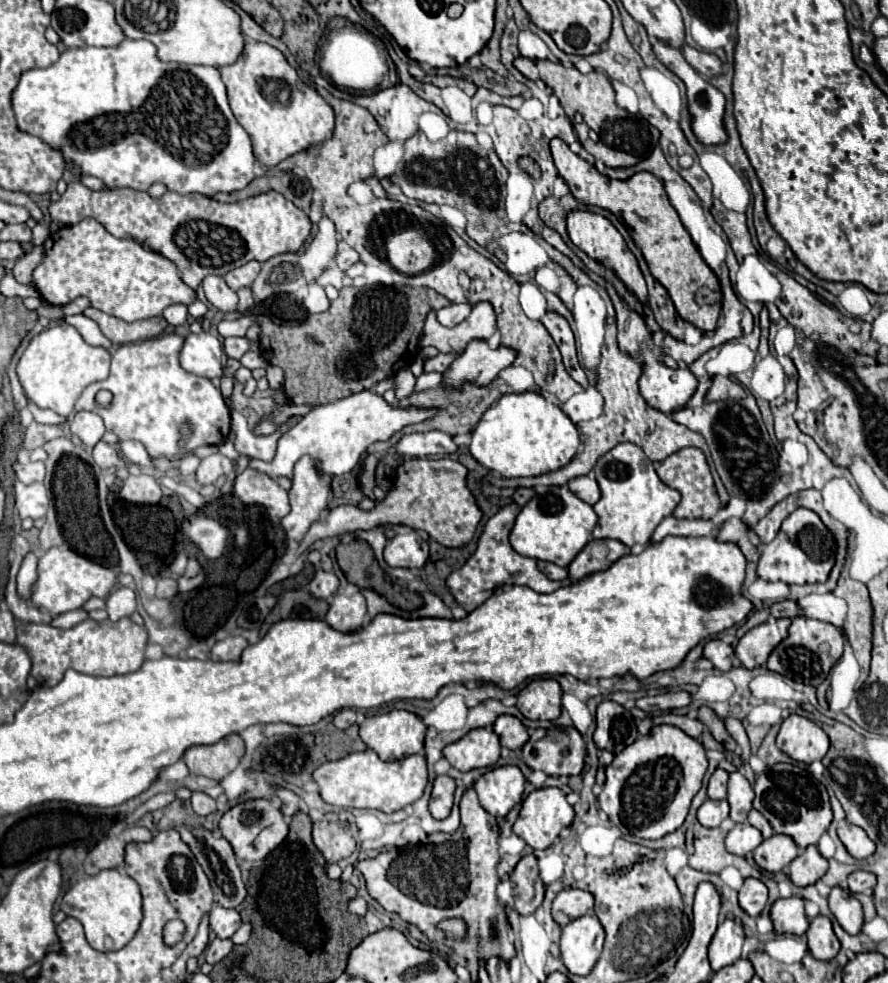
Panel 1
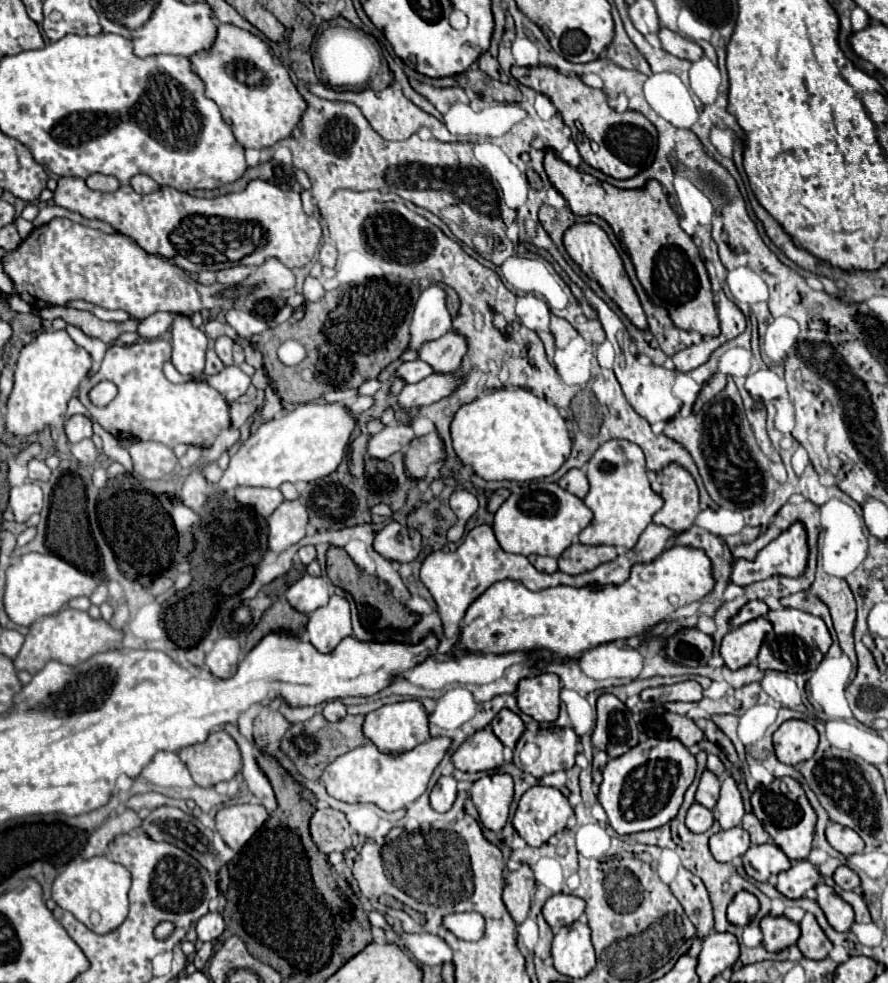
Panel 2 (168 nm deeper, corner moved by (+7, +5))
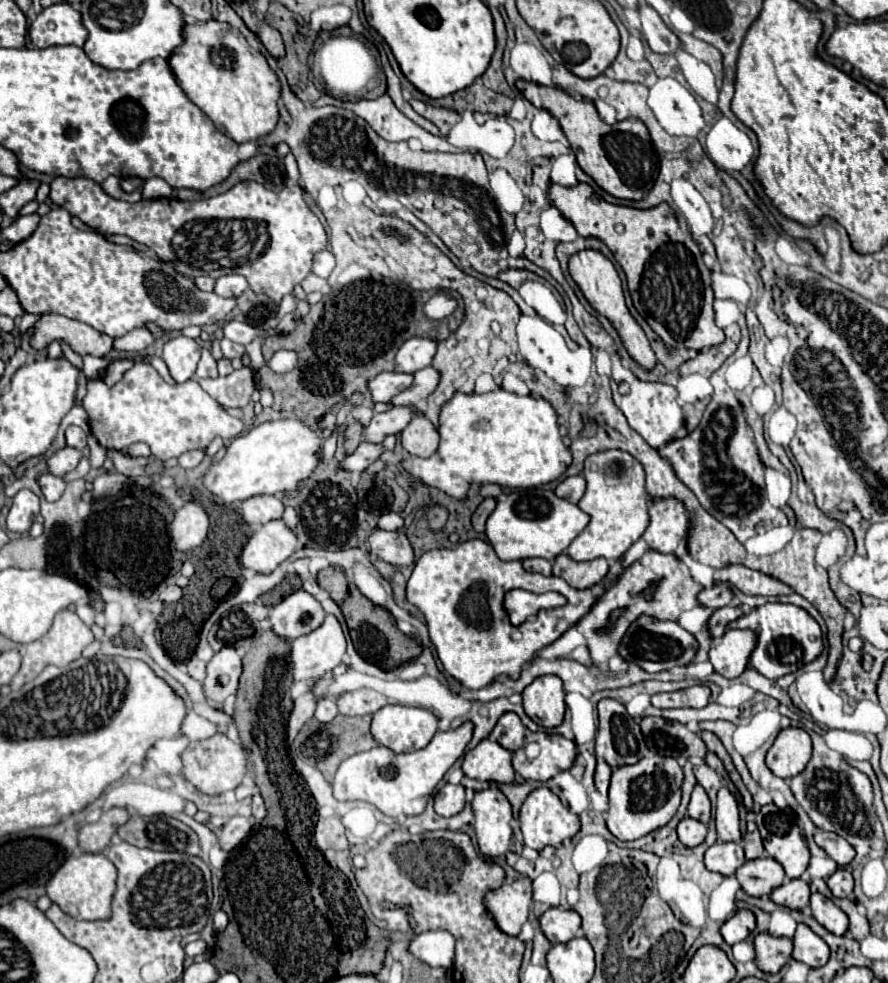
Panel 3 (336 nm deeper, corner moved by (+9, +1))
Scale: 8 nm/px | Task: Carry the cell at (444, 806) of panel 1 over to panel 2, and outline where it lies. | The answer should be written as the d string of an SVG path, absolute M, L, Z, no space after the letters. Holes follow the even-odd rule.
M441 776L431 790L431 806L437 812L447 812L457 798L457 780L453 776Z

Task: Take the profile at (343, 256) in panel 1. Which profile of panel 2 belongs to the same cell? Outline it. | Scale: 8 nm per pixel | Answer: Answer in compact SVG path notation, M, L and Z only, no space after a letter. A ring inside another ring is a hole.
M323 244L323 246L321 246L321 252L319 252L319 262L321 262L321 266L333 268L333 266L335 266L335 260L337 260L337 248L335 248L333 244Z

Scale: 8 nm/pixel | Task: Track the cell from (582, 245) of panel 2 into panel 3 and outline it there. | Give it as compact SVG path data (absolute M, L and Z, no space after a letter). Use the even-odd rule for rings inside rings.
M579 250L575 252L571 258L569 258L569 272L571 272L571 278L577 282L577 286L581 288L581 292L585 294L585 298L589 300L589 304L603 316L607 316L613 326L619 330L621 338L623 338L623 344L625 348L629 350L631 358L637 360L645 370L651 370L657 362L651 346L649 346L649 340L643 332L643 328L635 322L635 318L631 316L627 304L625 304L625 296L623 296L623 286L621 286L621 278L613 266L613 262L603 256L599 250Z

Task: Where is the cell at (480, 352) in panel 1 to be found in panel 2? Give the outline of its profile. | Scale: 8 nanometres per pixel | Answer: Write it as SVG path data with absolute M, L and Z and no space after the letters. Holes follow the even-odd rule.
M453 372L451 376L427 376L417 384L405 384L401 390L397 404L403 412L429 406L433 402L439 402L441 398L449 396L459 384L463 382L463 376L459 372Z

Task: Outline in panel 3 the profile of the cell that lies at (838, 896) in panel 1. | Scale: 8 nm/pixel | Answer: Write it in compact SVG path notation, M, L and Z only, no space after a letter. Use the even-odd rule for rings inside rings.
M821 892L811 894L811 910L813 910L815 920L821 926L825 926L829 932L833 932L835 936L843 936L847 932L847 926L849 926L847 914Z

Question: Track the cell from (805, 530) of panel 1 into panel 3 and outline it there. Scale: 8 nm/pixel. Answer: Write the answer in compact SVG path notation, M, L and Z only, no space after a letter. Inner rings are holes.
M719 582L711 588L705 588L701 594L699 594L699 602L711 610L717 610L717 608L723 608L727 604L731 604L735 598L735 592L731 588L729 582Z

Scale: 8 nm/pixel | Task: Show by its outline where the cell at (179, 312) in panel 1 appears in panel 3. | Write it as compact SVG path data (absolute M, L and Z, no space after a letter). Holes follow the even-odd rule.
M135 328L133 332L127 332L125 336L115 340L115 350L123 350L123 352L129 352L129 354L139 354L147 346L151 346L153 342L155 342L155 336L149 330Z

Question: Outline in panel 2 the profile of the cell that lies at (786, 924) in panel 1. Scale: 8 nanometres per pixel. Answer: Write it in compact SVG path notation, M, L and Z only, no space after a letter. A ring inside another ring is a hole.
M765 916L761 920L761 932L763 932L763 946L767 952L781 952L799 940L799 926L791 924L791 920L783 916L779 918Z

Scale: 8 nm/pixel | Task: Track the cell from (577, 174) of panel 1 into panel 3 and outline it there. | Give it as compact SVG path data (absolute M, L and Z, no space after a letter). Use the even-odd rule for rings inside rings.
M555 182L549 186L549 200L559 208L559 212L567 220L571 220L571 224L575 226L575 230L581 236L597 236L609 246L609 250L613 252L615 260L621 264L621 268L627 276L633 306L649 322L649 326L663 338L663 342L667 346L701 350L705 346L715 346L725 340L723 330L715 324L711 272L701 258L701 250L699 250L697 242L693 242L693 238L687 230L679 228L675 212L669 208L669 204L657 204L657 208L637 210L637 208L605 202L601 196L597 196L585 184L561 186Z

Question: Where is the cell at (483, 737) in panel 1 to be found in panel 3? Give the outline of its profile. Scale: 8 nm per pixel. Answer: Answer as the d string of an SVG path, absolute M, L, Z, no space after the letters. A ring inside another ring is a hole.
M485 738L463 758L463 774L475 780L487 780L497 784L509 784L515 780L511 766L511 752L501 744Z

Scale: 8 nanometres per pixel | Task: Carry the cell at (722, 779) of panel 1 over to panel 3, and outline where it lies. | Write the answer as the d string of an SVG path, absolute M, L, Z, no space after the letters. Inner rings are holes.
M701 784L695 786L693 794L691 794L691 802L689 802L689 816L707 824L709 816L711 816L711 802L709 796L705 792L705 788Z

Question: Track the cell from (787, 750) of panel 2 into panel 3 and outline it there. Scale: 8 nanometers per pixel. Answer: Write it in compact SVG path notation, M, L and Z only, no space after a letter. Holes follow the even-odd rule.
M783 728L767 752L767 766L779 778L799 774L811 758L811 736L803 728Z

